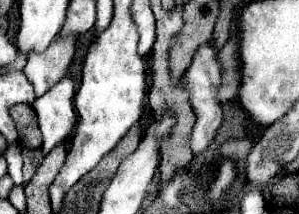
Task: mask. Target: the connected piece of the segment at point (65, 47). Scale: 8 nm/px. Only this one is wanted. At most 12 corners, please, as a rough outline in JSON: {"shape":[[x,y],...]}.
{"shape":[[75,36],[29,54],[25,76],[45,94],[69,70]]}

